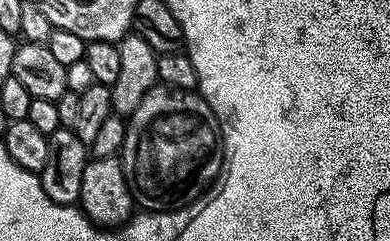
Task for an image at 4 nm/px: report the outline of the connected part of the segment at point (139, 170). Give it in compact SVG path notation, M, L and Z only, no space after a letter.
M157 83L150 91L146 91L146 95L142 95L142 103L138 103L127 122L128 130L122 150L124 178L132 188L135 204L141 210L162 213L165 209L185 209L213 188L226 164L224 143L218 119L199 92Z

